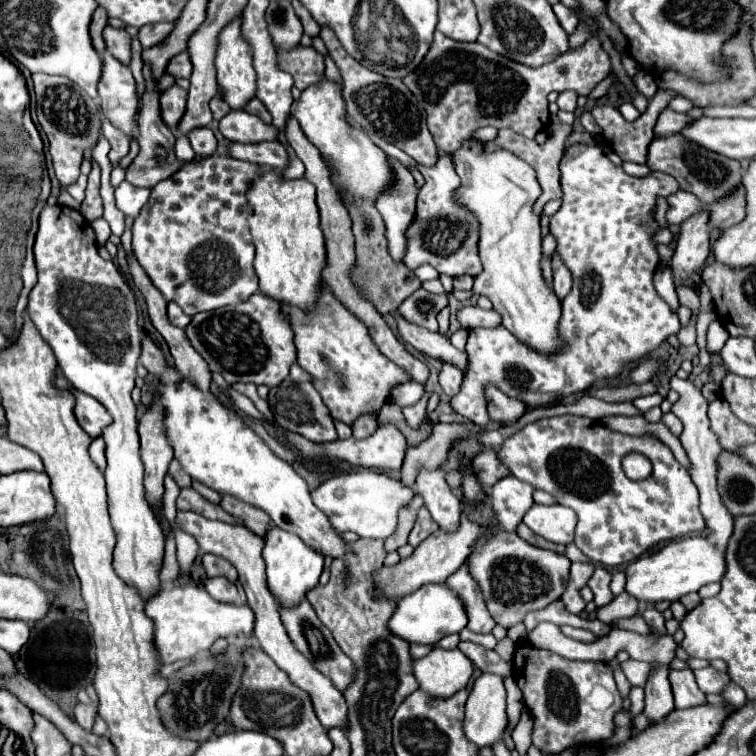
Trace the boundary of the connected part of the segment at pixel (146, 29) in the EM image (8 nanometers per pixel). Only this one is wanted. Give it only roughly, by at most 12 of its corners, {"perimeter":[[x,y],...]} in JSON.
{"perimeter":[[146,24],[138,32],[142,48],[160,44],[172,28],[168,24]]}

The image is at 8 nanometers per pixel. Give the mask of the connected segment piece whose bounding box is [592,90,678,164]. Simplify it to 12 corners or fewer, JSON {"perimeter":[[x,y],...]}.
{"perimeter":[[658,90],[636,122],[594,106],[602,138],[622,160],[646,164],[658,114],[678,94]]}

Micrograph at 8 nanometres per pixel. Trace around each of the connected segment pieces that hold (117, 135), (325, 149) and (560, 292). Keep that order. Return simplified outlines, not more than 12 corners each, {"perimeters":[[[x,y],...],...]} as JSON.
{"perimeters":[[[102,120],[102,131],[111,145],[113,166],[128,154],[130,141],[124,133]],[[328,78],[290,108],[336,188],[376,200],[392,182],[386,154],[346,122]],[[552,254],[554,292],[562,300],[572,288],[572,274]]]}

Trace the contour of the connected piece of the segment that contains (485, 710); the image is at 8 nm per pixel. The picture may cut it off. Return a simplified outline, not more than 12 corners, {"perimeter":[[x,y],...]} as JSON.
{"perimeter":[[482,674],[466,702],[466,736],[480,748],[502,740],[502,678]]}

